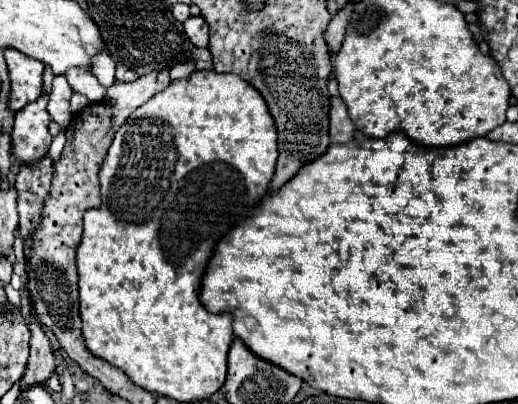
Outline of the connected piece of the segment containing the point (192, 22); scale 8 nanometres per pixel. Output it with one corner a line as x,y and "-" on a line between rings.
190,16
184,22
184,32
194,46
198,46
198,48
208,46
208,26
206,26
202,16

